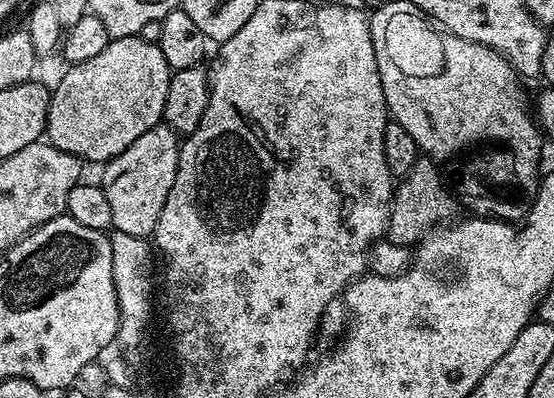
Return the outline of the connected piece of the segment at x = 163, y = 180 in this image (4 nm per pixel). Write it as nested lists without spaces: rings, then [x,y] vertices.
[[[159,124],[143,132],[143,136],[139,136],[139,140],[131,144],[131,148],[119,152],[119,156],[104,163],[105,175],[99,182],[111,208],[113,230],[140,238],[149,238],[152,235],[159,224],[159,212],[163,212],[163,204],[167,204],[171,184],[175,184],[180,151],[178,134],[170,126]]]

